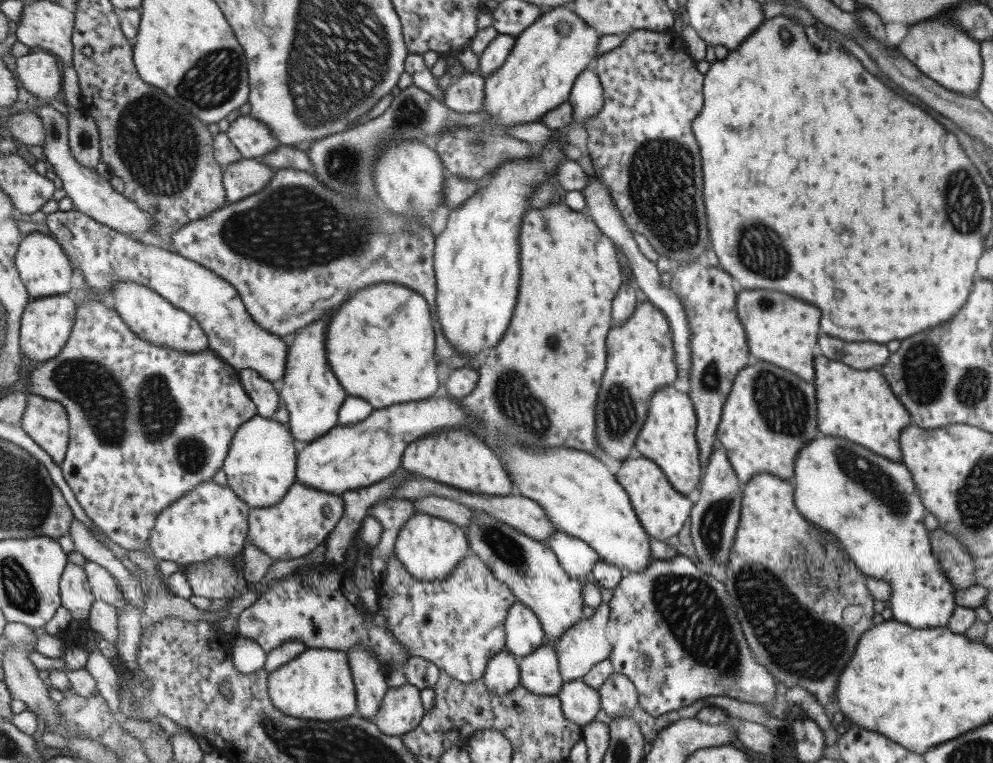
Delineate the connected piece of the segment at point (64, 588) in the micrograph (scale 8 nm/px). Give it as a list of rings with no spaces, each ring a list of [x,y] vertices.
[[[69,561],[64,577],[60,580],[62,606],[71,611],[74,620],[88,622],[96,595],[84,566]]]

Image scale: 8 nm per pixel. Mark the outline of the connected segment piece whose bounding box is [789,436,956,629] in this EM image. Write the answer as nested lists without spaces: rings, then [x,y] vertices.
[[[819,436],[815,440],[811,440],[805,448],[801,448],[801,452],[797,454],[795,458],[795,468],[793,469],[793,480],[789,480],[792,483],[792,499],[797,509],[797,512],[803,516],[805,521],[810,523],[810,526],[817,527],[819,530],[824,530],[831,534],[836,542],[840,544],[840,547],[847,553],[848,560],[857,566],[857,570],[865,577],[872,576],[877,580],[883,580],[889,584],[891,589],[891,596],[888,598],[886,605],[890,607],[892,612],[892,618],[907,626],[913,628],[935,628],[936,626],[945,626],[947,619],[951,616],[953,608],[955,608],[955,587],[949,582],[949,579],[942,571],[937,557],[931,550],[929,542],[930,531],[925,529],[923,525],[923,512],[925,508],[921,506],[919,502],[919,496],[917,496],[917,490],[915,490],[915,483],[911,480],[912,474],[905,468],[905,465],[895,464],[895,461],[890,461],[882,455],[875,454],[862,446],[849,442],[845,438],[825,438],[825,436]]]

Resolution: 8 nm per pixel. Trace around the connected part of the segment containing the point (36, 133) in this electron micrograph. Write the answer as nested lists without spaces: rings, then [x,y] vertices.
[[[37,112],[17,113],[9,117],[8,127],[10,134],[25,145],[37,146],[46,142],[47,131]]]

